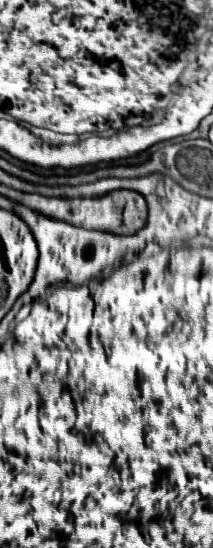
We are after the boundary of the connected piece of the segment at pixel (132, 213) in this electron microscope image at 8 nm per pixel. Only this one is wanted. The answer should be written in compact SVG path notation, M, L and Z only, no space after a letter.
M113 191L95 199L63 199L63 221L81 225L83 229L101 229L113 235L133 235L147 221L147 203L139 193L133 191Z

